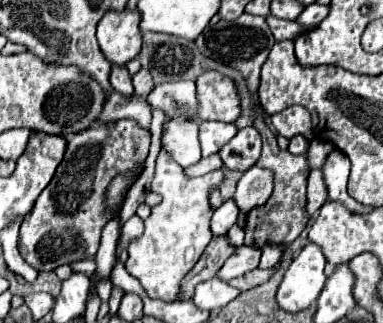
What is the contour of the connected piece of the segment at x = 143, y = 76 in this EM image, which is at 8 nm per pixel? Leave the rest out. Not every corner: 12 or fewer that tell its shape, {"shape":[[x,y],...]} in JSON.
{"shape":[[141,68],[133,76],[135,94],[145,98],[155,84]]}

